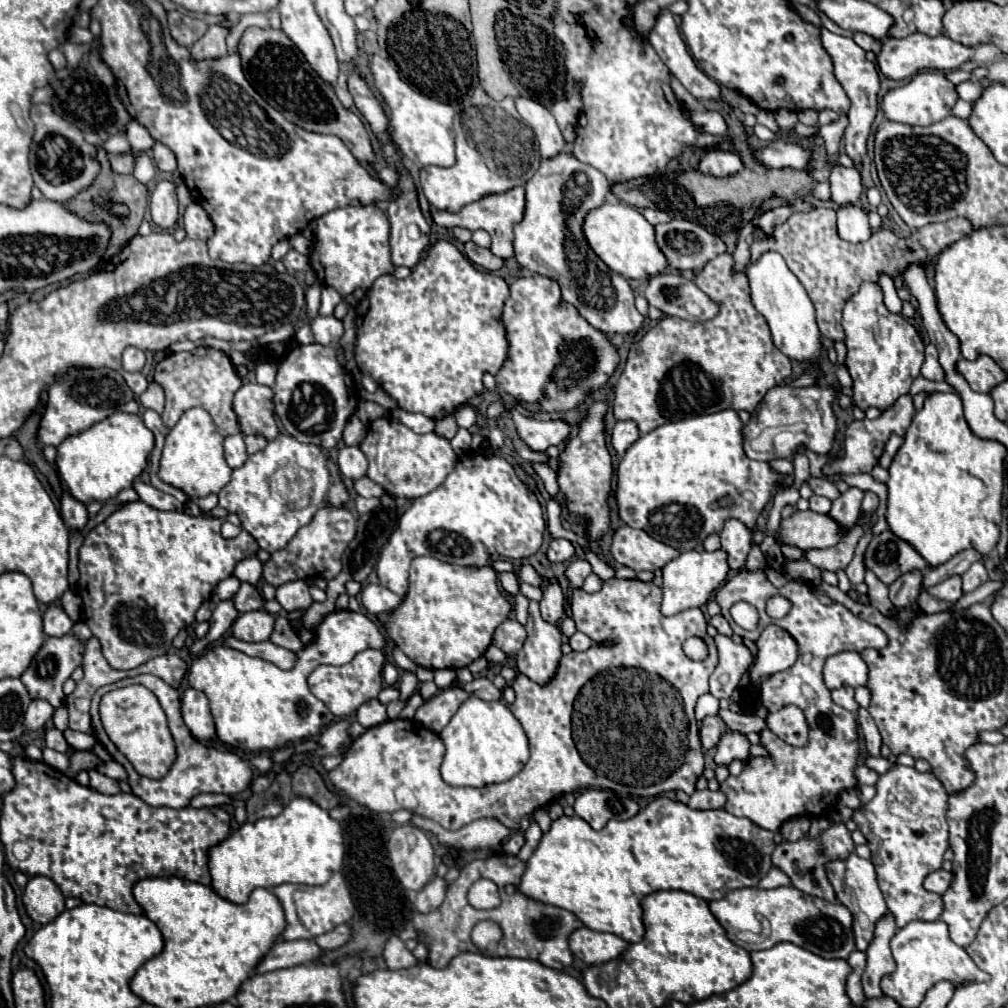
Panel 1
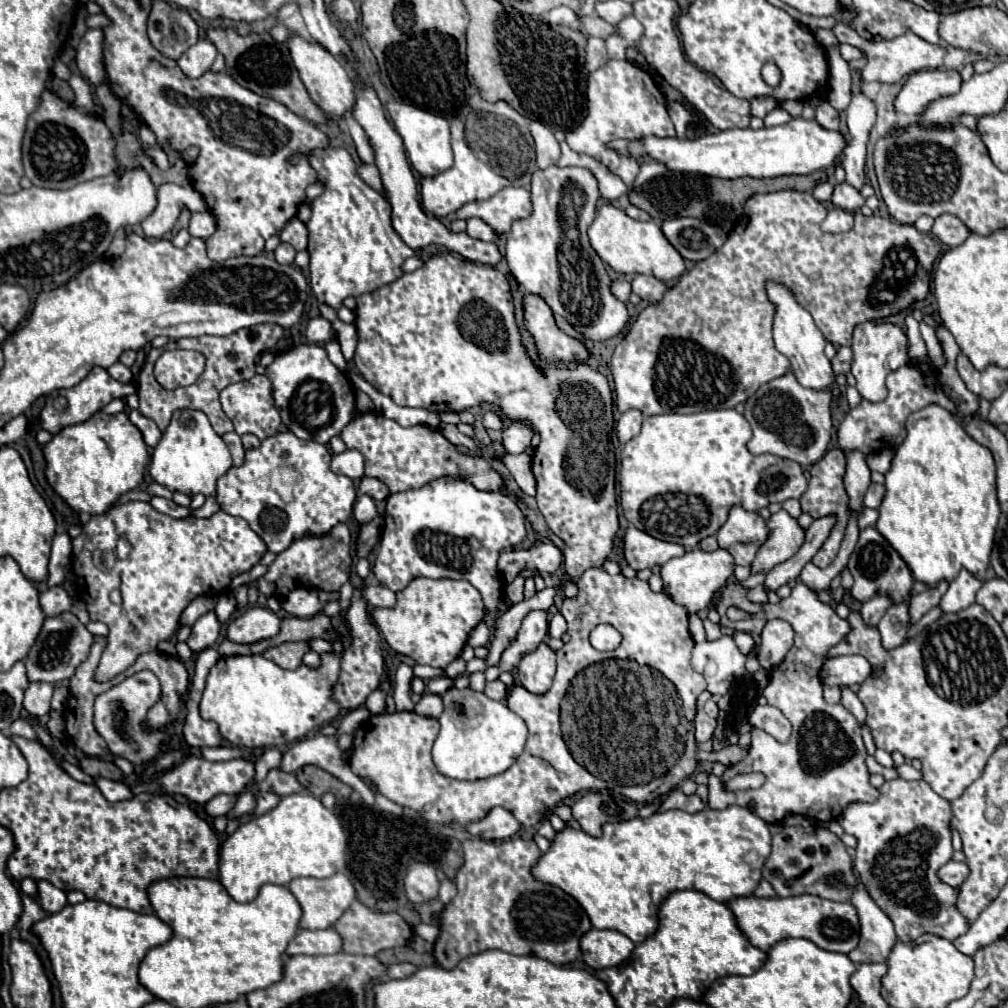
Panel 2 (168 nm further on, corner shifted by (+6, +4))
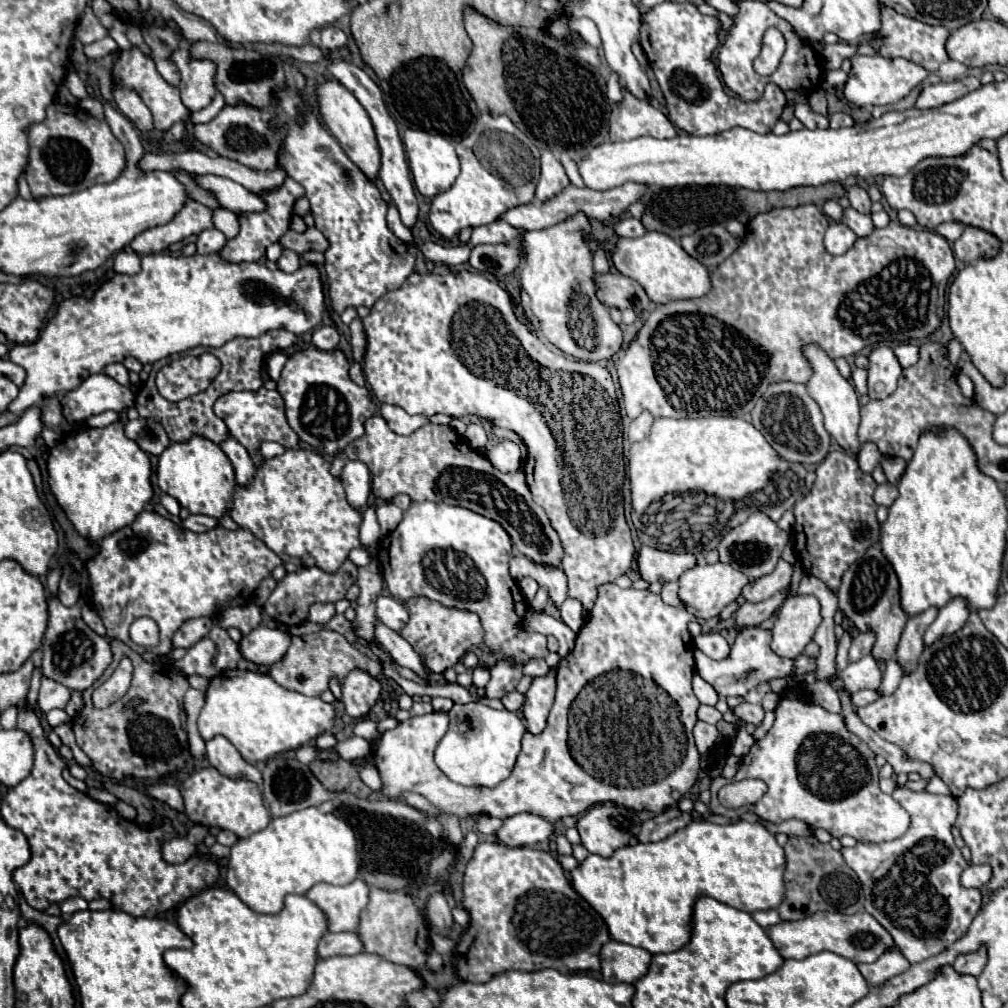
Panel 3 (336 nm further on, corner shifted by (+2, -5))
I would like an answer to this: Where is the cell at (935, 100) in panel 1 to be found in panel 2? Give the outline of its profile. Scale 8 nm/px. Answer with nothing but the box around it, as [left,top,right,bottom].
[895,69,961,117]

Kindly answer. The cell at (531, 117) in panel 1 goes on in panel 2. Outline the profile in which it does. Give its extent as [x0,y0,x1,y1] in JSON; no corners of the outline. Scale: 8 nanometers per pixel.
[529,119,559,169]

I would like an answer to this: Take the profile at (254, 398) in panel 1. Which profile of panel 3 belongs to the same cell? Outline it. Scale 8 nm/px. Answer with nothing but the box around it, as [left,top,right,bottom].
[213,388,299,466]

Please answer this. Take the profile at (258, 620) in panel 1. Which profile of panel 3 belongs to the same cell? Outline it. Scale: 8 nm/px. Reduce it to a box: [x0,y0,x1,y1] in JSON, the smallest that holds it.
[239,626,291,666]

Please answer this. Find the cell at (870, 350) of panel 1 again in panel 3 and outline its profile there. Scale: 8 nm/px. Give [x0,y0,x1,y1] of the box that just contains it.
[869,346,901,400]

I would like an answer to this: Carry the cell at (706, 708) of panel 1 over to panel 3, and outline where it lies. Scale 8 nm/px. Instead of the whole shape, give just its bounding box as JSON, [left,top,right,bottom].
[693,672,717,706]

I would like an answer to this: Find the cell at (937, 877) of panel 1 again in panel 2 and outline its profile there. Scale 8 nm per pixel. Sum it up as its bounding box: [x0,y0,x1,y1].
[937,861,969,887]

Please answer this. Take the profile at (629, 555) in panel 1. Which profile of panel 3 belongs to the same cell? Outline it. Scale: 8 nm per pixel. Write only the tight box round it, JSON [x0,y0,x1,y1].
[639,546,697,582]

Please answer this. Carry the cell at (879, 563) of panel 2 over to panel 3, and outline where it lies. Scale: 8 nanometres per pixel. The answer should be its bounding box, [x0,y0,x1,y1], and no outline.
[837,546,907,660]

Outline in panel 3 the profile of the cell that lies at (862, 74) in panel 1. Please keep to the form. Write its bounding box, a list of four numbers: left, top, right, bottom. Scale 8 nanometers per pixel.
[847,186,871,214]

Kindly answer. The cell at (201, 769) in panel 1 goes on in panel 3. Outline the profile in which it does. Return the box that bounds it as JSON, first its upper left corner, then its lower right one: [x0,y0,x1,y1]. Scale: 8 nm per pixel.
[181,768,269,838]

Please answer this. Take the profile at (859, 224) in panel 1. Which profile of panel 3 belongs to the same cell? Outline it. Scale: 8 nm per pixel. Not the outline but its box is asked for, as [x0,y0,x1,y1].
[825,222,857,256]

